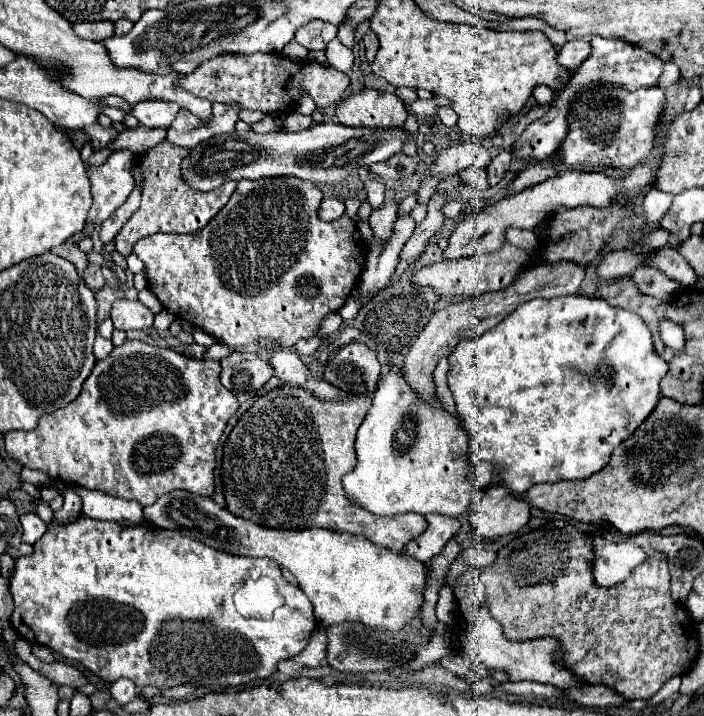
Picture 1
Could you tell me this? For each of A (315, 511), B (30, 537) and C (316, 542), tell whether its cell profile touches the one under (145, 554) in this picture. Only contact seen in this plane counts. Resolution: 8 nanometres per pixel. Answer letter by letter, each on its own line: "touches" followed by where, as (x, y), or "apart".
A: apart
B: touches (42, 536)
C: touches (217, 549)

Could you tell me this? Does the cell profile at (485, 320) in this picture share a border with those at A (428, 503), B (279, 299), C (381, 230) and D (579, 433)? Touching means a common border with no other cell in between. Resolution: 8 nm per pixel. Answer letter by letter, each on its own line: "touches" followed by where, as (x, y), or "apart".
A: touches (412, 387)
B: apart
C: apart
D: touches (508, 315)

